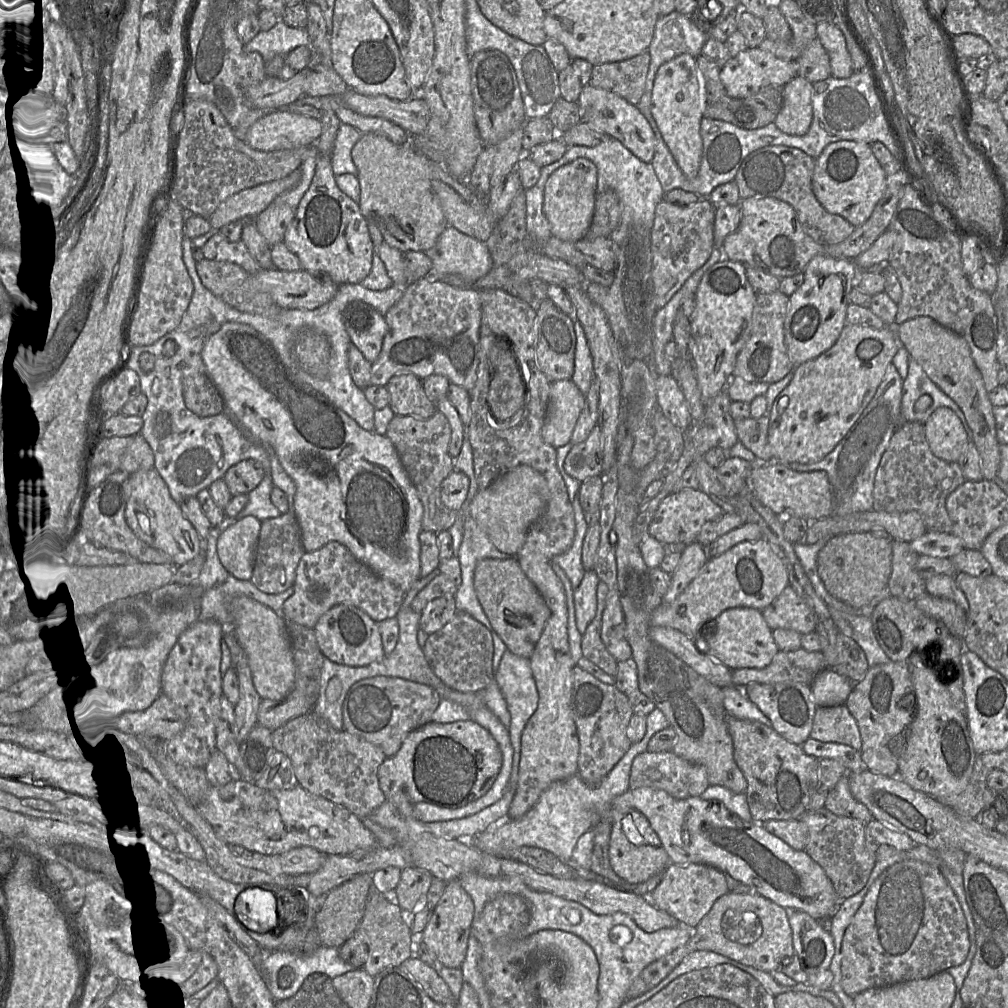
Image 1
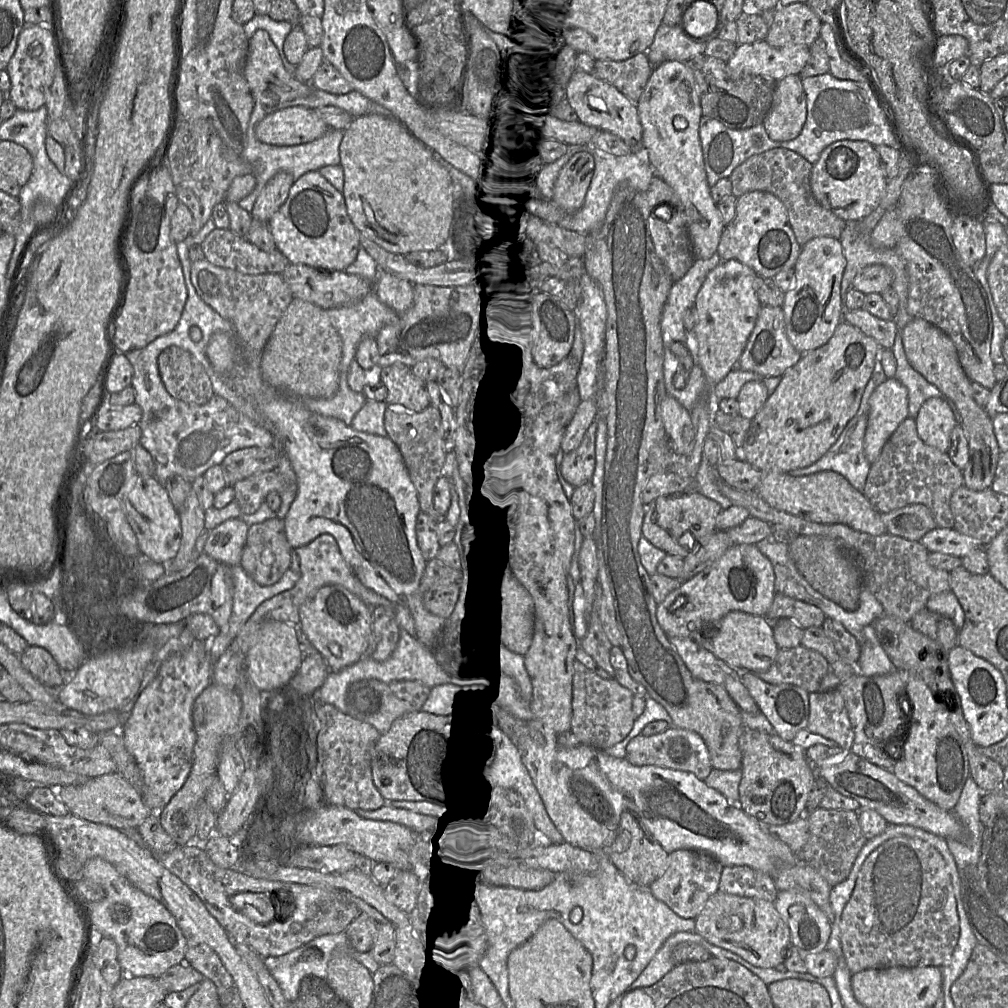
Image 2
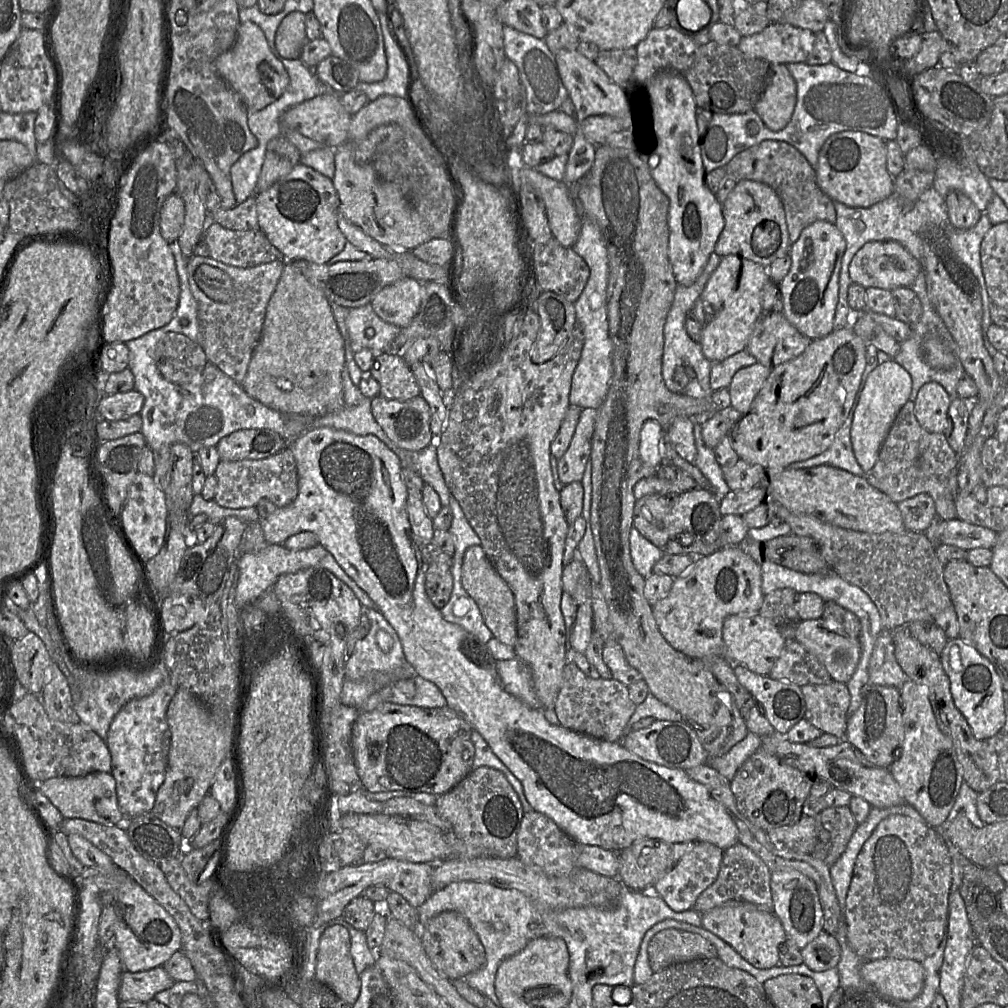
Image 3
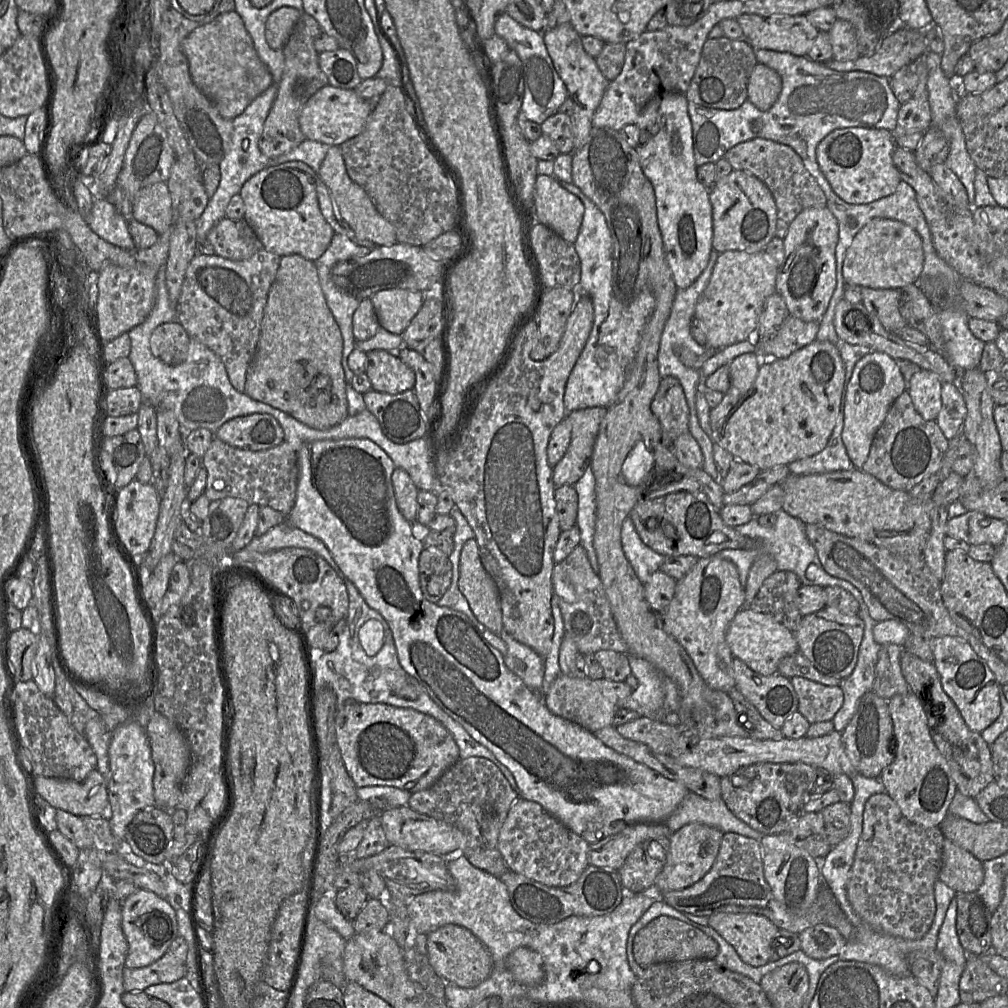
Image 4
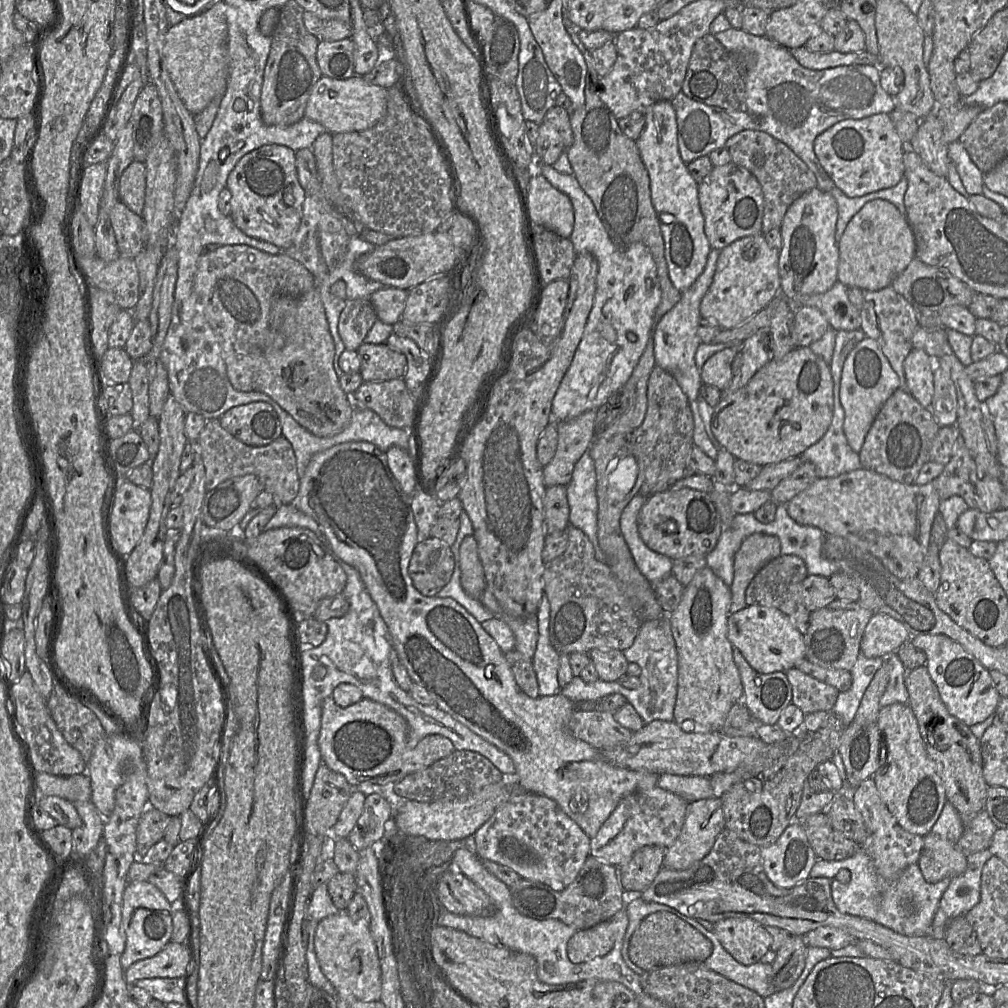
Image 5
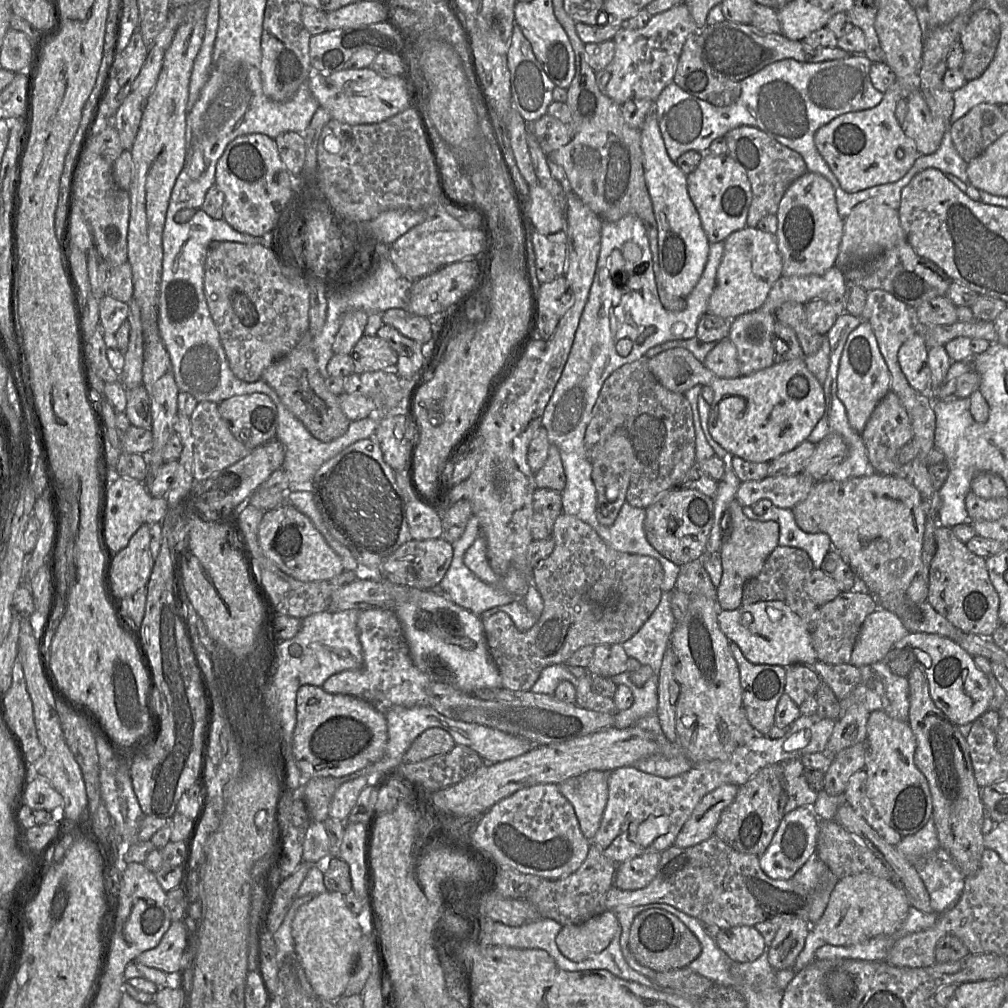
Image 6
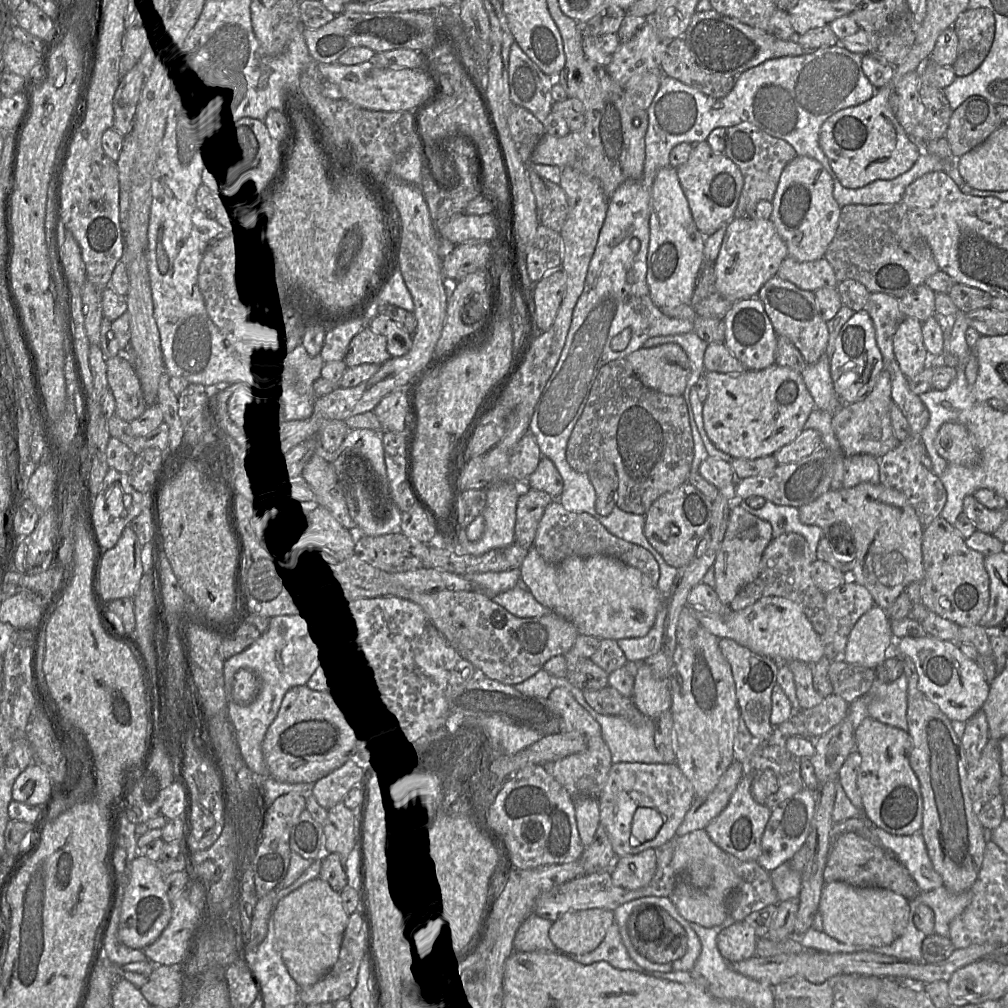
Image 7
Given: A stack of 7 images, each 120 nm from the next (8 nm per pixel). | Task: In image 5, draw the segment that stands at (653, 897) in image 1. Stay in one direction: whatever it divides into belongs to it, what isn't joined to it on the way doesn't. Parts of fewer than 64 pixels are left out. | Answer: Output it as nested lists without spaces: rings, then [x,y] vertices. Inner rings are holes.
[[[721,797],[701,799],[689,803],[684,824],[675,842],[666,849],[664,867],[684,870],[703,859],[711,850],[717,836],[725,829]]]

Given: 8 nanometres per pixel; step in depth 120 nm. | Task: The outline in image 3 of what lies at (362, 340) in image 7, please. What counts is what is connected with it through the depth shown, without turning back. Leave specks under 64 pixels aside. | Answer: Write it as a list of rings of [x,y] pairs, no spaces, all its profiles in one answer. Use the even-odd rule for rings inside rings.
[[[375,353],[370,375],[380,385],[380,395],[389,400],[407,401],[421,394],[420,386],[402,354]]]

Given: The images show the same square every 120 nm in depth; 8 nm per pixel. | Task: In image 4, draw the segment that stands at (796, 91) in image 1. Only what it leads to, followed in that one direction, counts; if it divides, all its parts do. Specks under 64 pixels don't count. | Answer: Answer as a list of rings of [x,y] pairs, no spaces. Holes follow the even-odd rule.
[[[757,64],[748,80],[748,99],[761,111],[769,110],[782,90],[782,79],[773,69]]]

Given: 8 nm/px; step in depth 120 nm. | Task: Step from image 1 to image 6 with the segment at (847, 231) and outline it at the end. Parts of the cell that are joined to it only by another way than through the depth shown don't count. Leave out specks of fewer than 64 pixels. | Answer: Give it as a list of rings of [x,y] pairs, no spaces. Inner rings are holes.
[[[740,126],[724,135],[727,154],[745,171],[752,190],[752,201],[747,215],[747,226],[757,227],[765,216],[777,213],[780,201],[789,186],[808,172],[802,156],[752,126]]]

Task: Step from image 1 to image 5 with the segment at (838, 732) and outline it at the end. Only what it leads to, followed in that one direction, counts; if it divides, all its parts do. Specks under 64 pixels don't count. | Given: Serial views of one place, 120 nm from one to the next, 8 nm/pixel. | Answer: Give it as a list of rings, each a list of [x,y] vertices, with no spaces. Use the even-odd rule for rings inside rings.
[[[797,668],[786,671],[792,688],[792,703],[807,715],[817,711],[830,712],[837,700],[839,691]]]

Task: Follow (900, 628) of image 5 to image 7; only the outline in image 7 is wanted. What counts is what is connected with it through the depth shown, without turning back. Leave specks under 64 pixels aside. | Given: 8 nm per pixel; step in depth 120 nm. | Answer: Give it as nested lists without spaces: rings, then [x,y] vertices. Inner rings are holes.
[[[874,605],[854,625],[842,659],[875,669],[889,655],[895,641],[886,610]]]

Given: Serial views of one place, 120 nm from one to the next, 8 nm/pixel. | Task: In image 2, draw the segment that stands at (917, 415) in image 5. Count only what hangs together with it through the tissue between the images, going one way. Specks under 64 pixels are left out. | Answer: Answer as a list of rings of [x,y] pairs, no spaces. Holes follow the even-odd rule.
[[[908,416],[887,441],[878,460],[871,465],[863,493],[879,513],[888,513],[910,504],[923,504],[931,510],[937,527],[950,529],[954,527],[950,499],[962,485],[963,473],[952,462],[948,452],[941,452],[925,444],[918,435],[916,419]]]

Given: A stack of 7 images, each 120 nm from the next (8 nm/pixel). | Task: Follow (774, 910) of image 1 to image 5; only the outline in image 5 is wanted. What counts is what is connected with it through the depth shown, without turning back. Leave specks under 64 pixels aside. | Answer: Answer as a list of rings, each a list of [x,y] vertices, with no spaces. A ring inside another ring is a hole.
[[[752,919],[720,920],[714,923],[714,933],[726,951],[744,965],[760,962],[772,943],[766,927]]]

